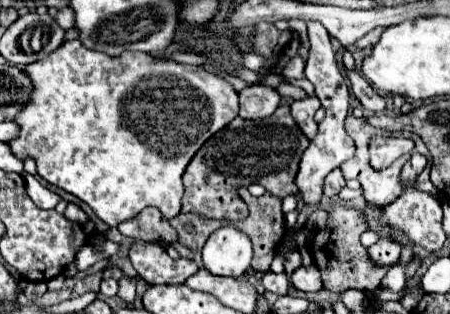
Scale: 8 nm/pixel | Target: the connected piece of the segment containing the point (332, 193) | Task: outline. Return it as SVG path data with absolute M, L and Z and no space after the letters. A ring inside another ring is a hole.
M339 168L331 170L331 172L327 174L327 178L325 178L325 186L323 186L325 196L327 196L327 198L335 198L337 192L339 192L343 186L345 186L345 178L343 178L341 170L339 170Z

